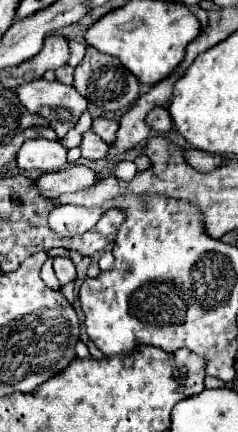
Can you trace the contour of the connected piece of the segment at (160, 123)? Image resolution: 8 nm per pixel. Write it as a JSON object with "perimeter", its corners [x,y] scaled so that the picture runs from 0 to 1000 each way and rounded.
{"perimeter":[[[651,248],[626,266],[618,266],[618,289],[634,289],[634,299],[668,303],[668,308],[702,308],[718,299],[718,271],[710,257],[693,248]]]}

